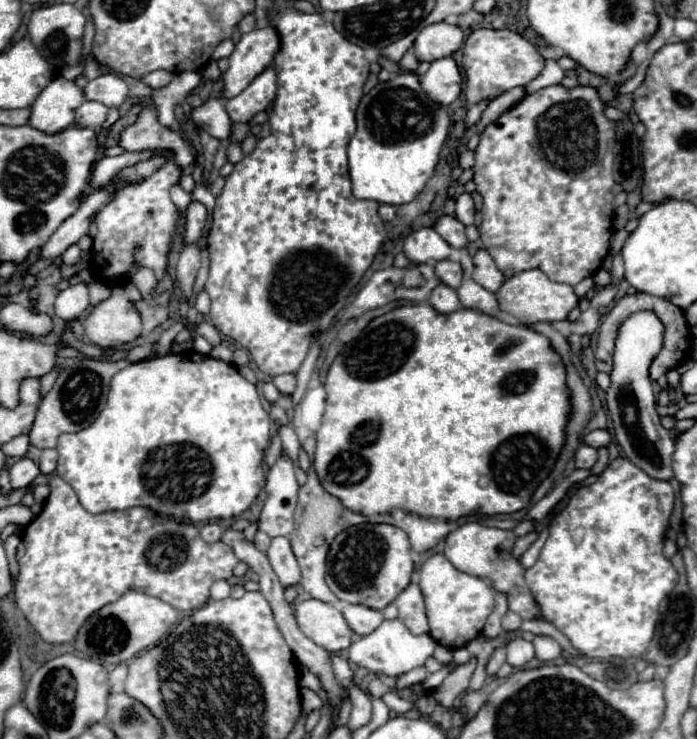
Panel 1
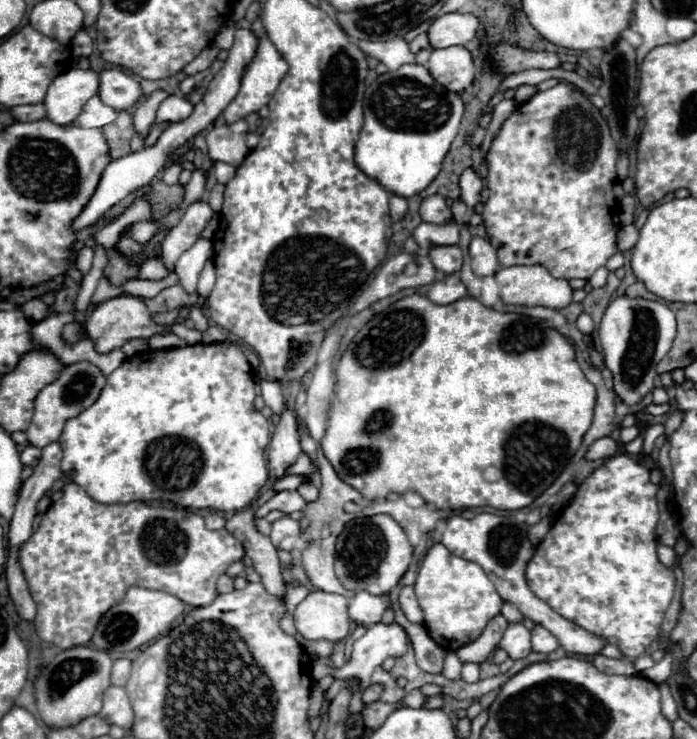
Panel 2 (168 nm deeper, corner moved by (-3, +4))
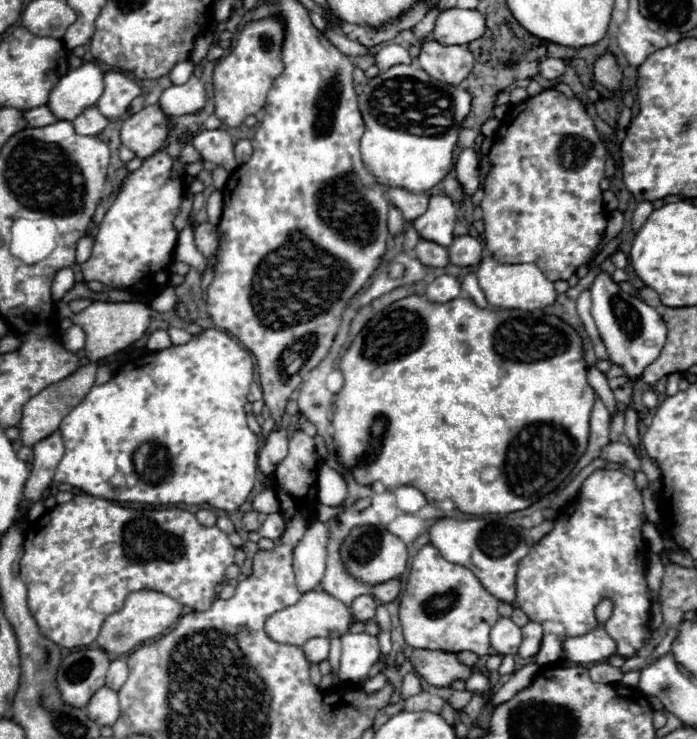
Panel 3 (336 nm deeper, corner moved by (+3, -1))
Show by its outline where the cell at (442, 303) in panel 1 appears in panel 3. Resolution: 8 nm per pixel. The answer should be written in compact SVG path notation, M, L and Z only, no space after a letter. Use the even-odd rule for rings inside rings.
M442 274L426 288L426 298L430 302L448 302L460 294L460 282L454 276Z

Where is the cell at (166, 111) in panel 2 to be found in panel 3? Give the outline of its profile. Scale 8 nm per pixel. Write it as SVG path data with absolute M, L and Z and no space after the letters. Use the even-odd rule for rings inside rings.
M156 104L146 106L124 120L120 138L138 158L148 158L162 148L168 138L168 116Z

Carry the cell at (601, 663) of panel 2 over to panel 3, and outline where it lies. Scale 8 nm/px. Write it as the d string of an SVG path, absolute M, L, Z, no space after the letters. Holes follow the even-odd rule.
M598 662L590 668L592 682L604 682L604 684L618 684L622 680L622 670L610 666L608 662Z

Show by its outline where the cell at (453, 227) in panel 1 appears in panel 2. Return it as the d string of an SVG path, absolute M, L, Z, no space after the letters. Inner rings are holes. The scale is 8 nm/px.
M440 195L426 197L420 205L420 215L422 215L424 221L430 221L430 223L436 223L436 225L446 225L446 223L454 221L450 207L446 205L444 197L440 197Z

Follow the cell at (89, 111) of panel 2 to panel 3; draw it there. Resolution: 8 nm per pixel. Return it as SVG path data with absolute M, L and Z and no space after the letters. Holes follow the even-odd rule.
M90 106L90 108L84 110L84 114L80 114L80 118L76 118L72 124L74 124L74 128L76 128L78 134L96 136L96 134L100 134L100 132L106 128L108 118L104 118L96 106Z

